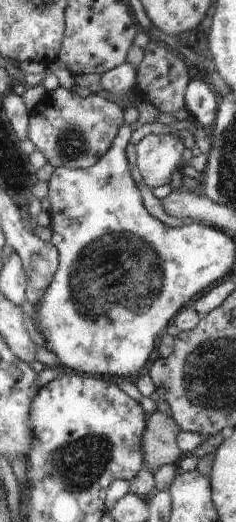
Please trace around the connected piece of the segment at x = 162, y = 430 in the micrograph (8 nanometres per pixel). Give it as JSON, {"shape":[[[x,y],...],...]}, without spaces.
{"shape":[[[155,411],[147,423],[146,461],[149,470],[156,473],[164,466],[179,462],[182,450],[179,444],[180,428],[174,418],[168,414]]]}

